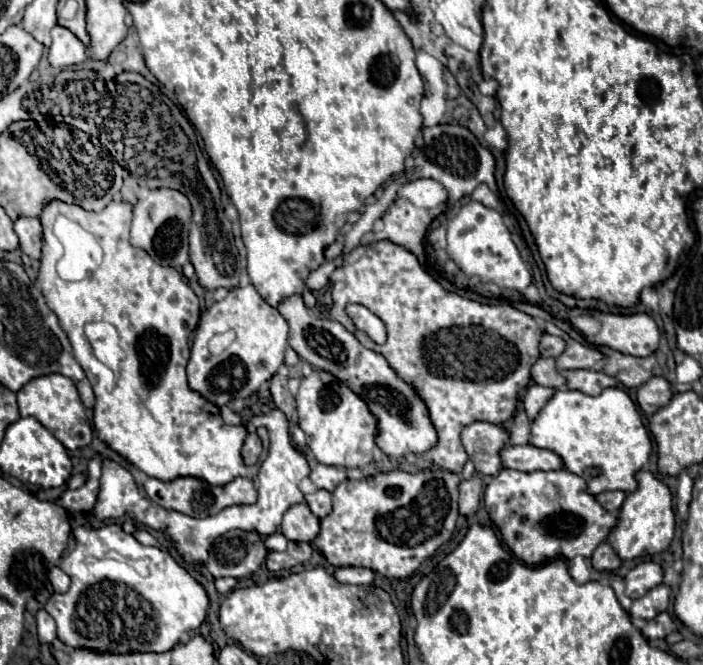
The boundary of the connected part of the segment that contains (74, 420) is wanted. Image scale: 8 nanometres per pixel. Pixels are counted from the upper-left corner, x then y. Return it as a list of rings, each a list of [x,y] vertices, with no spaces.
[[[51,373],[51,375],[43,375],[43,377],[35,377],[31,379],[19,393],[17,393],[17,405],[21,411],[21,417],[35,417],[39,419],[67,449],[75,451],[75,449],[83,449],[91,443],[91,425],[87,421],[85,415],[85,407],[79,399],[77,387],[75,383],[59,373]]]

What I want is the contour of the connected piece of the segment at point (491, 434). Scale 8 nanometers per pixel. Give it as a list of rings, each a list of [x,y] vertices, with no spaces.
[[[475,421],[463,431],[463,443],[469,457],[475,461],[475,471],[481,475],[497,475],[501,465],[501,449],[507,445],[511,433],[491,421]]]

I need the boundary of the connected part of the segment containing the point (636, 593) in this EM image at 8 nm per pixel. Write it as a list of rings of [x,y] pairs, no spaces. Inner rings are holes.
[[[645,561],[627,573],[625,595],[629,599],[639,599],[661,583],[663,583],[663,567],[655,561]]]

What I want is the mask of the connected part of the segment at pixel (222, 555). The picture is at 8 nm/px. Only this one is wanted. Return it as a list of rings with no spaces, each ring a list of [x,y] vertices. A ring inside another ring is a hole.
[[[227,531],[217,537],[205,567],[213,577],[249,577],[267,557],[263,539],[255,531]]]

